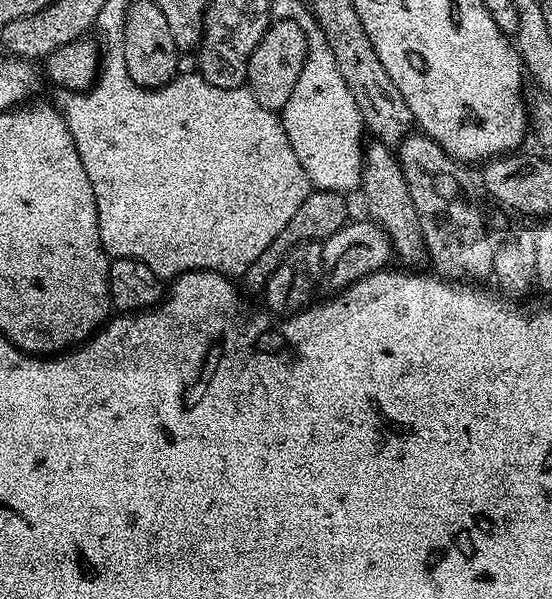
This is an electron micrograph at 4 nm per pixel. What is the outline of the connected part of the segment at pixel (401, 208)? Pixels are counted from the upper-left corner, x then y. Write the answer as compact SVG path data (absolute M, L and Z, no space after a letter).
M373 139L364 150L364 165L360 175L359 191L364 192L364 204L368 207L367 215L376 223L381 224L386 234L392 240L392 248L399 258L408 263L405 265L416 266L422 258L425 259L424 239L418 226L418 210L414 210L414 198L410 198L410 186L406 186L406 178L402 174L399 155L389 145L383 144L381 140Z

